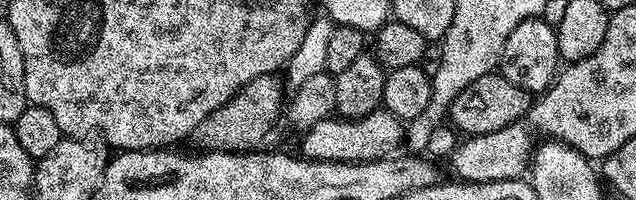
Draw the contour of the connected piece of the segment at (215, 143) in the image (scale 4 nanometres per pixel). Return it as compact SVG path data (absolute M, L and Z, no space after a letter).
M278 74L262 75L249 81L249 85L240 89L228 103L221 105L213 113L209 113L209 117L205 117L205 121L201 121L201 125L197 125L197 129L189 137L190 142L195 142L199 151L242 151L246 153L256 150L262 144L259 142L270 133L271 126L278 121L279 110L282 107L284 110L283 89L285 90L285 87Z

